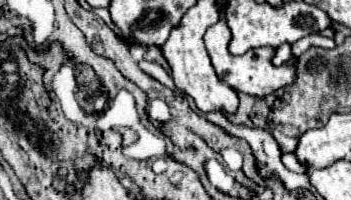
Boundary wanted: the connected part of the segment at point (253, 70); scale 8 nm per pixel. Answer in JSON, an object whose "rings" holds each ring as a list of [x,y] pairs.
{"rings":[[[221,17],[221,21],[213,27],[207,29],[205,33],[205,47],[209,51],[209,57],[211,57],[211,63],[215,67],[215,73],[227,83],[231,85],[233,89],[237,91],[243,91],[243,93],[249,93],[253,97],[265,97],[265,95],[271,95],[275,93],[277,89],[285,87],[285,85],[291,85],[295,81],[295,67],[293,67],[293,59],[287,61],[285,65],[281,67],[273,67],[271,65],[271,57],[275,55],[275,49],[269,49],[269,47],[263,47],[263,49],[249,49],[245,55],[237,57],[237,55],[231,55],[227,51],[227,45],[229,45],[229,39],[231,39],[231,33],[229,33],[229,27],[225,23],[225,17]]]}

